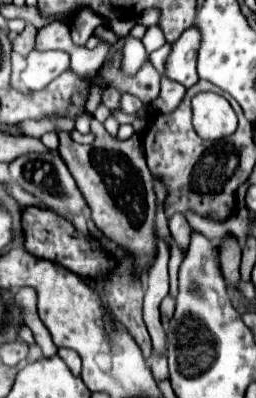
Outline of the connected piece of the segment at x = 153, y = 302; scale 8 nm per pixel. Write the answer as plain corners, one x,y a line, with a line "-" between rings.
157,240
157,258
155,258
155,264
147,272
145,304
143,304
145,324
147,324
147,330
153,340
153,352
157,356
165,354
165,330
163,330
161,318
159,318
159,304
169,294
167,262
169,262
169,248
163,240

